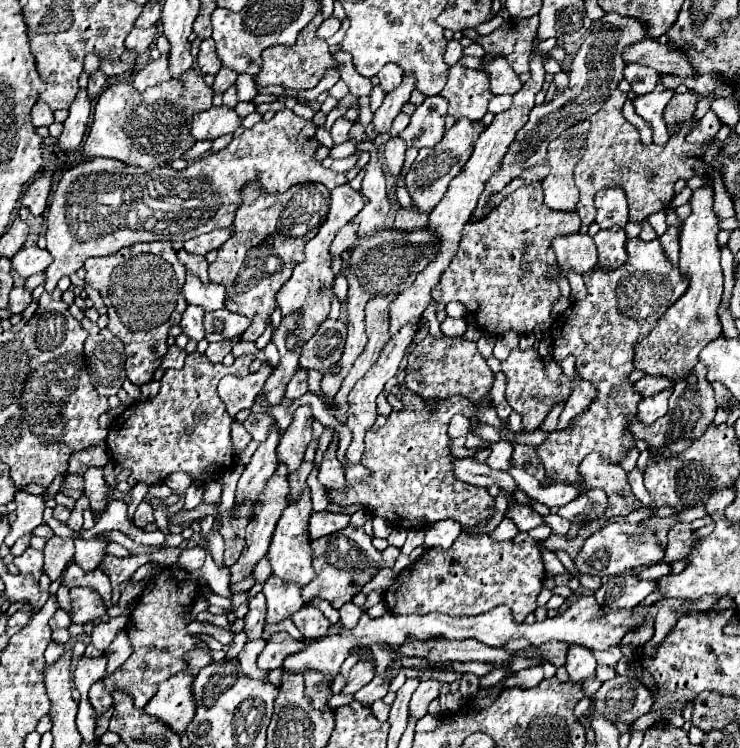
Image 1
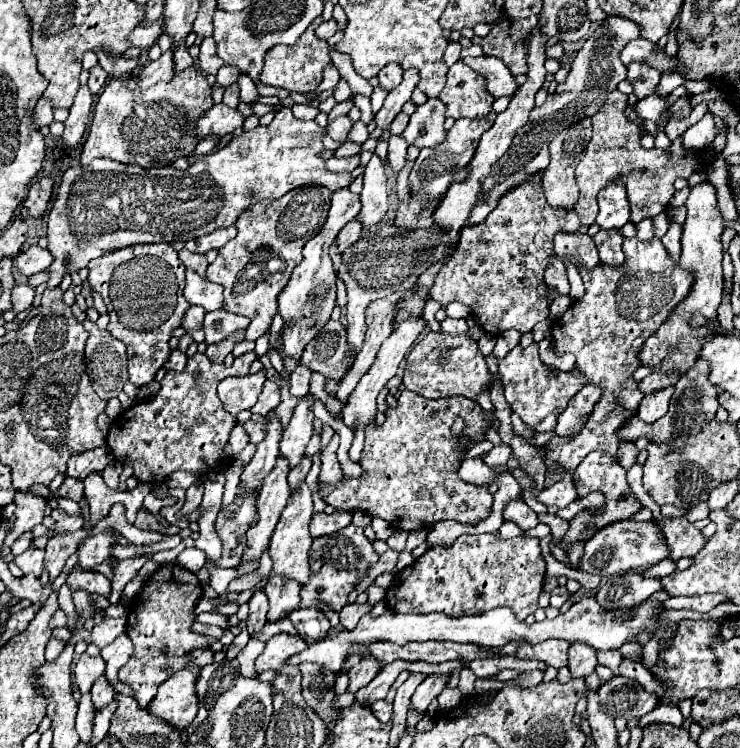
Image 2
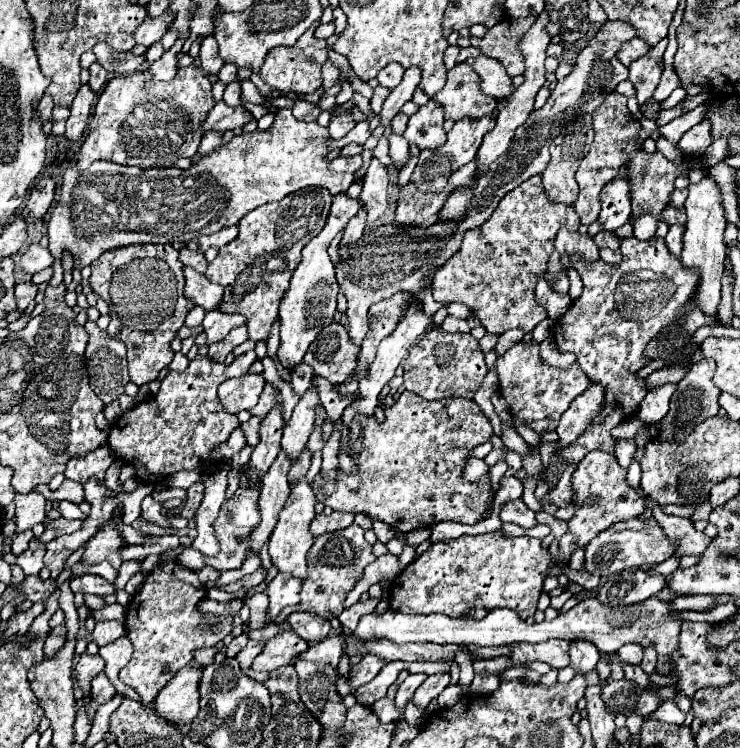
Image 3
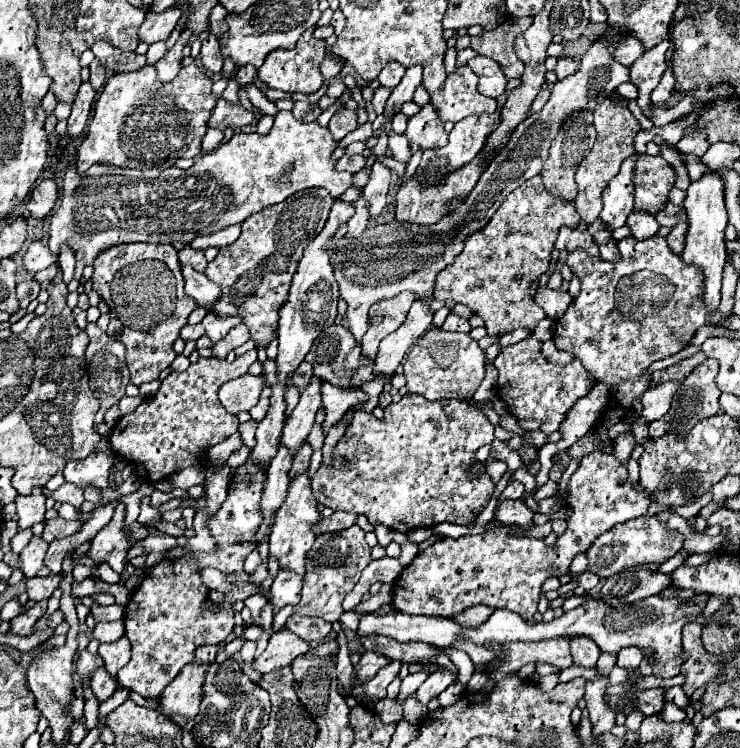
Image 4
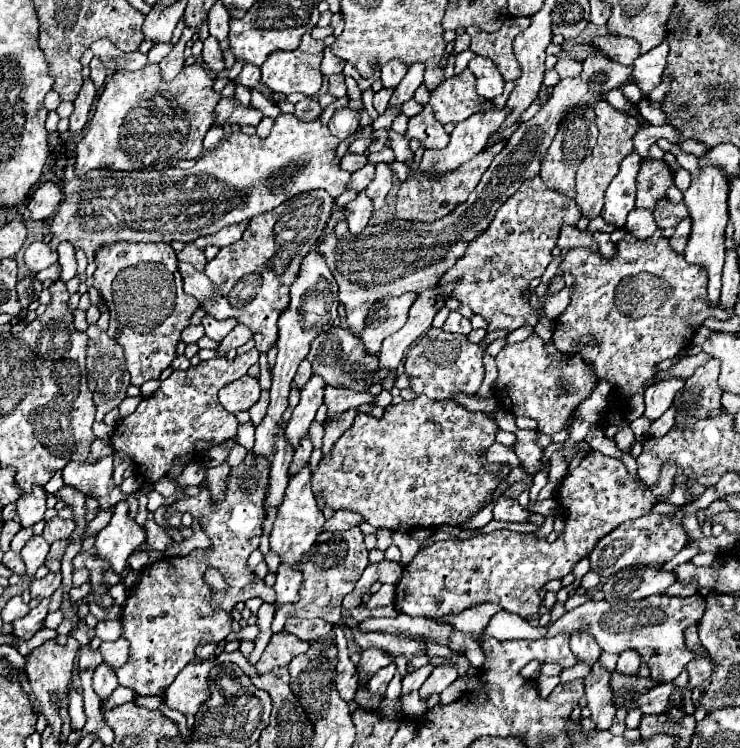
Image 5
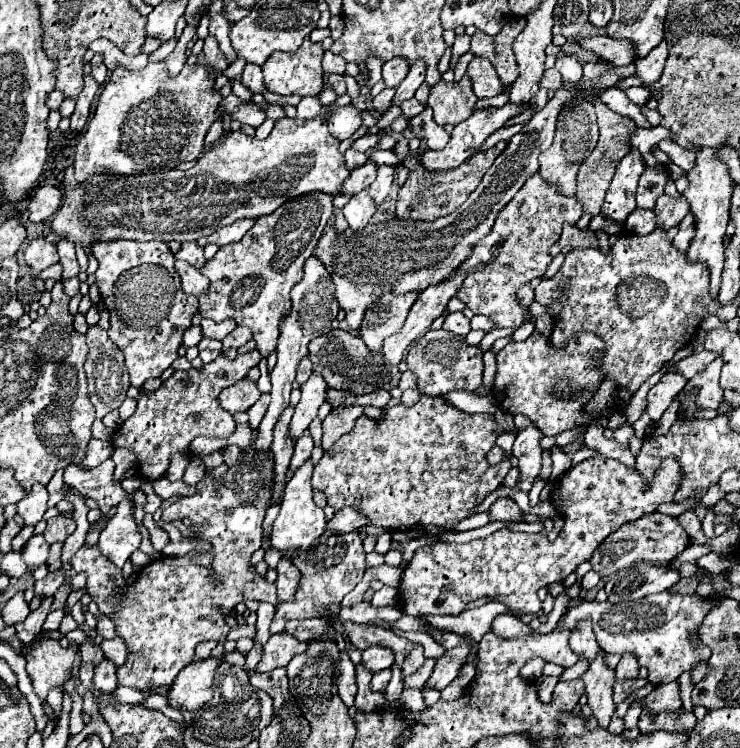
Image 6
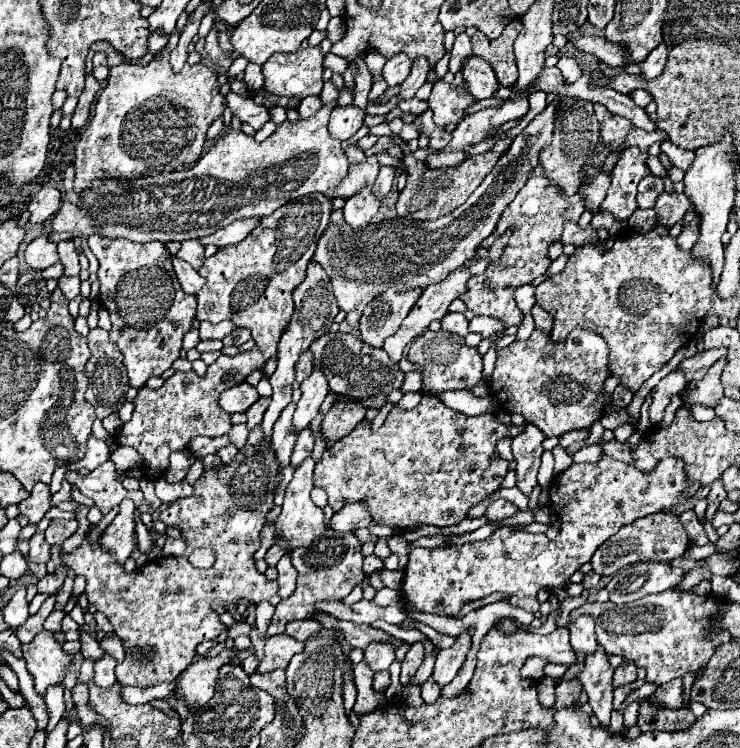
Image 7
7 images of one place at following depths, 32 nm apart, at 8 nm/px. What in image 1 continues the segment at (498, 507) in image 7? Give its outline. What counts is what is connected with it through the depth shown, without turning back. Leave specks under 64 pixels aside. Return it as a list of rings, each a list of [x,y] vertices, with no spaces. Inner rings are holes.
[[[514,502],[506,508],[506,518],[514,520],[514,524],[522,532],[528,532],[528,530],[536,528],[538,524],[542,524],[542,516],[538,512],[534,512],[528,504],[520,504],[520,502]]]

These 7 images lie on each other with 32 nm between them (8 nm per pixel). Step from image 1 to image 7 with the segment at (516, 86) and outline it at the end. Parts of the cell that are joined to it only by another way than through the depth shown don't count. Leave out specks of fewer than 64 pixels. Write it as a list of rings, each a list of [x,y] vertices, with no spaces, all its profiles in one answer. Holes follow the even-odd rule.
[[[472,56],[464,64],[462,78],[464,78],[466,92],[472,94],[476,100],[490,98],[498,86],[498,80],[496,80],[496,74],[492,72],[492,66],[484,58],[478,58],[478,56]]]

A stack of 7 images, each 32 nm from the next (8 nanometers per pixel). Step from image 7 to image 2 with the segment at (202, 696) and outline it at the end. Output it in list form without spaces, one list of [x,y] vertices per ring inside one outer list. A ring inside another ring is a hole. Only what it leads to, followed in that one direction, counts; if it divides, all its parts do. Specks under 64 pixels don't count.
[[[182,668],[172,678],[168,678],[160,688],[152,704],[148,706],[158,718],[174,724],[178,730],[186,728],[198,712],[198,696],[196,696],[196,680],[200,670]]]

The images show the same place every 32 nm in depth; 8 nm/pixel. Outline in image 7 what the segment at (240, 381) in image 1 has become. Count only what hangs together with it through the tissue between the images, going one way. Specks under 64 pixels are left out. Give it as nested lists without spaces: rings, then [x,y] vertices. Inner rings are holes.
[[[244,382],[244,384],[238,384],[234,388],[224,390],[220,394],[218,404],[228,414],[234,414],[234,412],[246,412],[258,398],[260,398],[258,392],[248,382]]]

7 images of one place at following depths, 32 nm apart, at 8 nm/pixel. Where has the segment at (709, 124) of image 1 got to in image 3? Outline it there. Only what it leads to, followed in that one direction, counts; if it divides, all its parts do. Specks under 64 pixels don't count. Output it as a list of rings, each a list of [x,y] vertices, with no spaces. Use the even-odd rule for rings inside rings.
[[[702,120],[694,128],[690,128],[678,142],[678,148],[682,154],[688,156],[702,156],[706,148],[712,144],[712,138],[708,136],[708,120]]]

